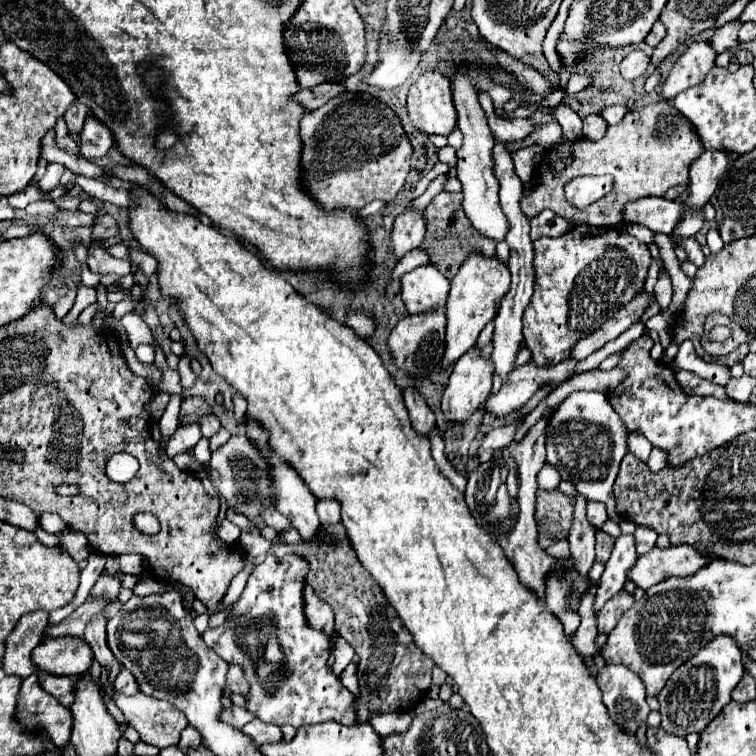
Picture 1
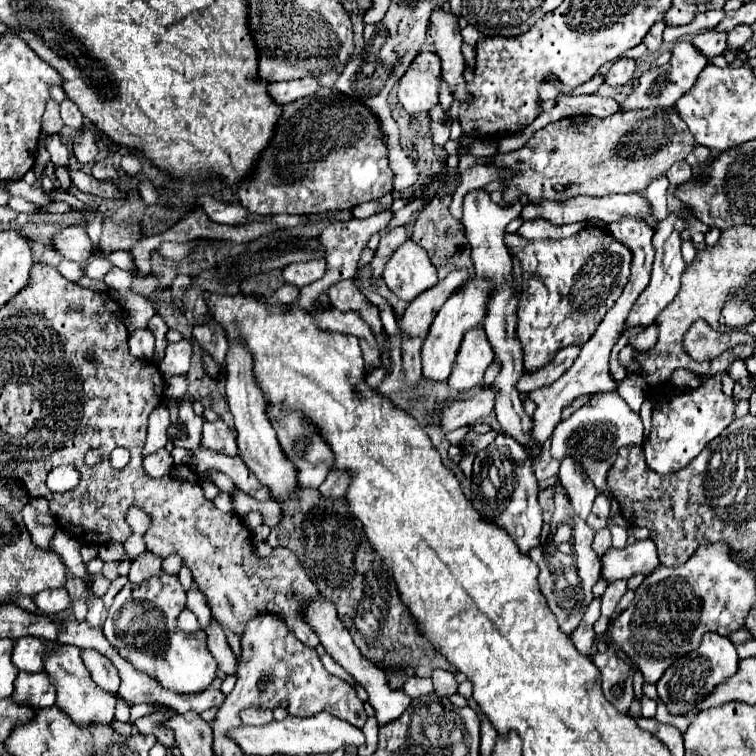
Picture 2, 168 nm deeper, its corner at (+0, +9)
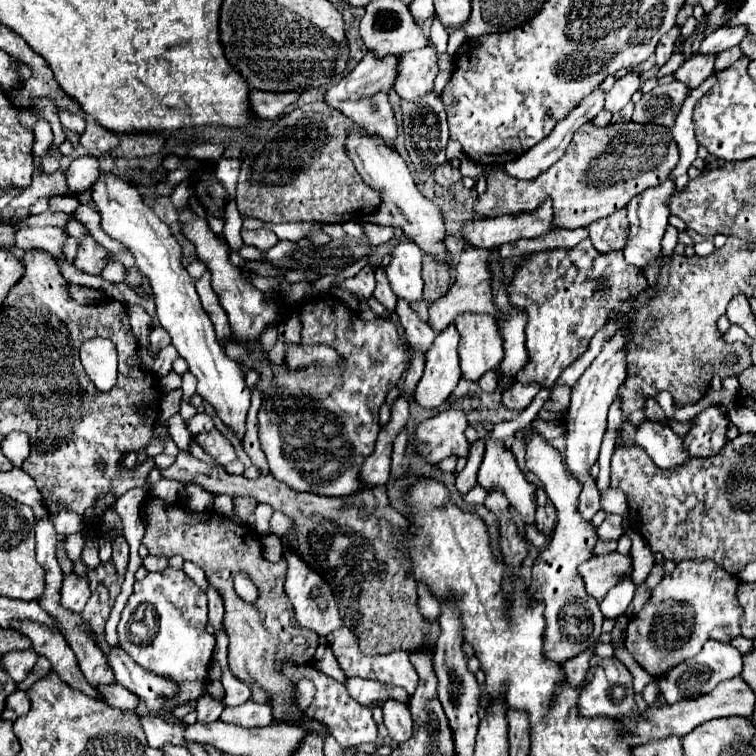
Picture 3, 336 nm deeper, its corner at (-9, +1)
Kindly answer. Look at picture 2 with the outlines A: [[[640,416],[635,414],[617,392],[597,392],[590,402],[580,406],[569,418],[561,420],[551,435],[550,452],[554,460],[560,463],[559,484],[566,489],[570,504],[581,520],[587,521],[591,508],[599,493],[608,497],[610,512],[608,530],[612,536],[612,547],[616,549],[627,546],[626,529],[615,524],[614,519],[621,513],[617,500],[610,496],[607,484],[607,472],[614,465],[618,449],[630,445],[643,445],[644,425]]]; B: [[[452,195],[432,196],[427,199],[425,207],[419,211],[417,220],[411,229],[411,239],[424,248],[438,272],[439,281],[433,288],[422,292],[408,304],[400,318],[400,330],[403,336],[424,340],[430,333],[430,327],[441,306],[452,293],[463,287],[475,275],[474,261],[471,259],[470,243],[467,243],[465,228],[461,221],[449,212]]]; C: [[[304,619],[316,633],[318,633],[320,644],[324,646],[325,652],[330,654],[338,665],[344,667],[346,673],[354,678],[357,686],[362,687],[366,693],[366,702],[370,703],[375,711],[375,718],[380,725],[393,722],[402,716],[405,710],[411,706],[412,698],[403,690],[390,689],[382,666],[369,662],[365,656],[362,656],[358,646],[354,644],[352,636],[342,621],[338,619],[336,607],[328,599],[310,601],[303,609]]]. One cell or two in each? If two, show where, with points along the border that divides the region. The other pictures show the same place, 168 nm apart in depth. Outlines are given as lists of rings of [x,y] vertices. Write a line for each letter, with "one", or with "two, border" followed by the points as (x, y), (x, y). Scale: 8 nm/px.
A: two, border (561, 463), (565, 457), (572, 456), (581, 465), (585, 475), (599, 492)
B: two, border (471, 276), (464, 268), (456, 268), (439, 279)
C: one

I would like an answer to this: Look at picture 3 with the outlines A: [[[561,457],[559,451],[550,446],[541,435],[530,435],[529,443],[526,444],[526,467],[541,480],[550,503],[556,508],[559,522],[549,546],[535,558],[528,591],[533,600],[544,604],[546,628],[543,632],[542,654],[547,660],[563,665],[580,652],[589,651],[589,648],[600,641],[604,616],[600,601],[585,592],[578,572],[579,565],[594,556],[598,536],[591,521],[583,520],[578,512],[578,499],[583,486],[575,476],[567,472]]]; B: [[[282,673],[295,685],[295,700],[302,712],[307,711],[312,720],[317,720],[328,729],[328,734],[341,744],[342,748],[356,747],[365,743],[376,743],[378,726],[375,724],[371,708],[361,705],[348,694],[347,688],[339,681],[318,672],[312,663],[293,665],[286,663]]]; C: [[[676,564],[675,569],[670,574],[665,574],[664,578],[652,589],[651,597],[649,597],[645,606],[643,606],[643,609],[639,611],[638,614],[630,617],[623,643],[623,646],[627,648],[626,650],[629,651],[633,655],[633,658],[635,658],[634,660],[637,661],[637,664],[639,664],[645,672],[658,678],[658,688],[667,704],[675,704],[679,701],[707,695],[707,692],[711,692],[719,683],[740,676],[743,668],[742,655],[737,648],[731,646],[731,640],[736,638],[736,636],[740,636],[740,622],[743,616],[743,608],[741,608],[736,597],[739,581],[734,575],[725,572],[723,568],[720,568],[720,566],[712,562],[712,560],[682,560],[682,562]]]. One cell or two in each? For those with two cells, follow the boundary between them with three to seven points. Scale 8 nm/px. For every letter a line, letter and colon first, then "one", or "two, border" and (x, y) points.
A: one
B: two, border (296, 685), (305, 677), (315, 686), (314, 696), (308, 711)
C: two, border (730, 643), (709, 639), (696, 654), (689, 659), (677, 663), (658, 678)

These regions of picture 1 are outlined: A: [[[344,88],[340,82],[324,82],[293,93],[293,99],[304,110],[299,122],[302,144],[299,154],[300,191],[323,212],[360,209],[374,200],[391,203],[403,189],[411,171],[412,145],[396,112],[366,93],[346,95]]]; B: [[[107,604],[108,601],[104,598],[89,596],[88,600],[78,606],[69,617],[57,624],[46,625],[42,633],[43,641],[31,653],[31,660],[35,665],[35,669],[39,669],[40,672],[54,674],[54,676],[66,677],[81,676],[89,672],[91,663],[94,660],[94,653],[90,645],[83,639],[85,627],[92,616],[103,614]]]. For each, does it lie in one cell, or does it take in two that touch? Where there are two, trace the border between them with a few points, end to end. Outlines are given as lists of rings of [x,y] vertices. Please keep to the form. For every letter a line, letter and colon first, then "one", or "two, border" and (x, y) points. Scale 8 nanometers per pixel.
A: two, border (343, 93), (333, 96), (318, 108), (304, 111)
B: two, border (82, 638), (66, 635), (54, 638), (46, 637), (44, 639)

